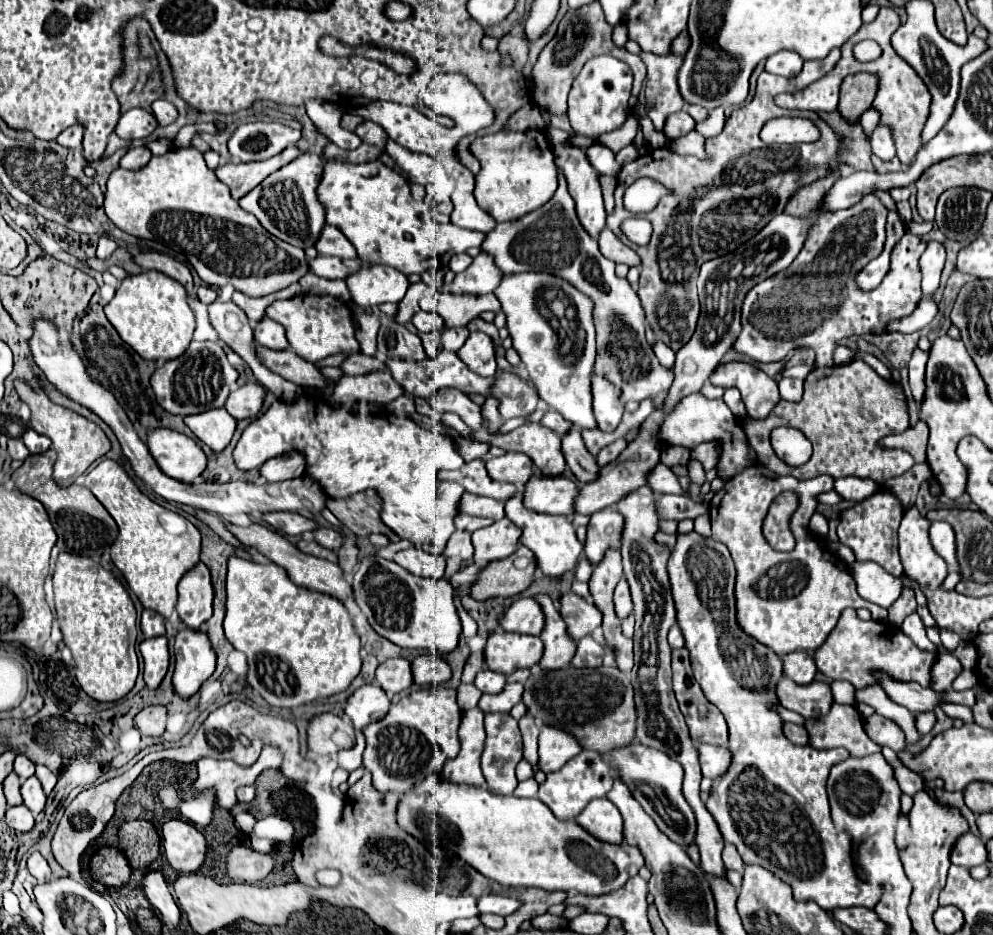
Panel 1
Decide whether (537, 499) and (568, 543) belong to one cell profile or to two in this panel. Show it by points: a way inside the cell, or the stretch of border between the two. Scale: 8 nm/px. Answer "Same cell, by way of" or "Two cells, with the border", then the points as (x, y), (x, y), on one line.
Two cells, with the border (522, 491), (524, 504), (531, 511), (565, 515), (565, 517), (571, 518)

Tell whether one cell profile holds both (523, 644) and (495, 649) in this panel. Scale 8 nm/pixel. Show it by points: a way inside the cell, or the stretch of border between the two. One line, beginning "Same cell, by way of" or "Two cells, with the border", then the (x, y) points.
Same cell, by way of (500, 653)

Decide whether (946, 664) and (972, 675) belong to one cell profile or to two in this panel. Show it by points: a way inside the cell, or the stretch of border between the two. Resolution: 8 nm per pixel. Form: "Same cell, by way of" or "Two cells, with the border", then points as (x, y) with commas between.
Two cells, with the border (952, 688), (952, 684), (953, 681), (955, 681), (956, 676), (959, 676), (960, 672), (962, 672), (964, 668)

